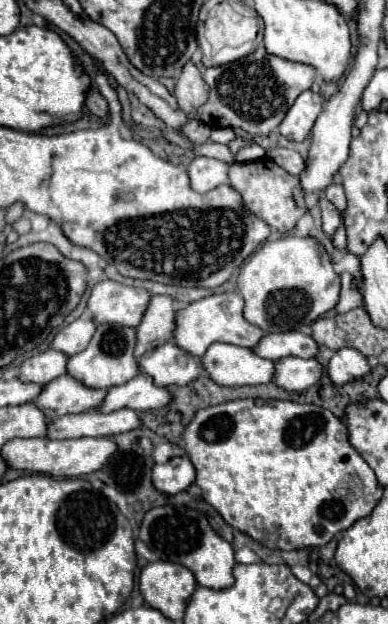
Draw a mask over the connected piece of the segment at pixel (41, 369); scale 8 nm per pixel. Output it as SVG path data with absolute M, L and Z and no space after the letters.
M49 348L21 364L21 380L35 380L37 384L47 384L63 374L67 374L67 360L65 352Z

